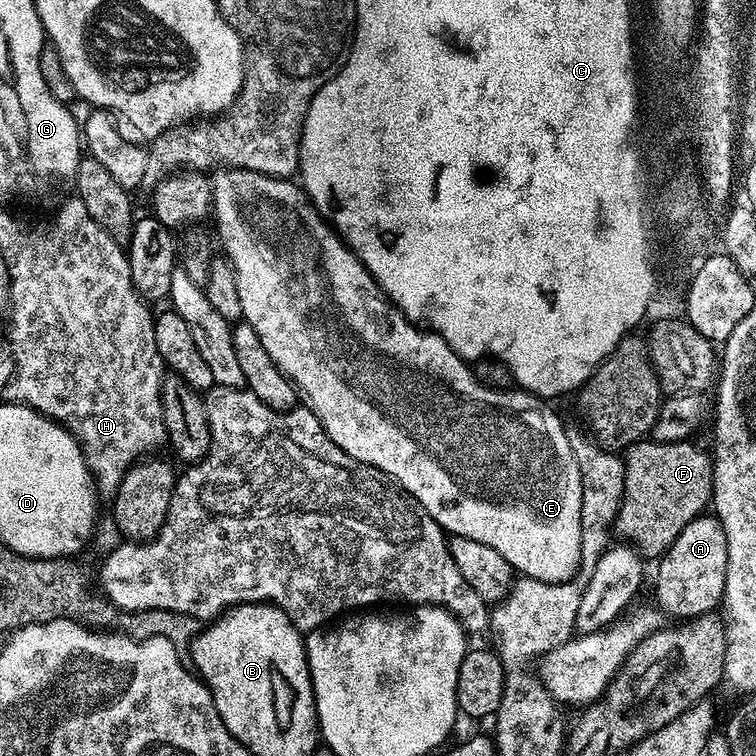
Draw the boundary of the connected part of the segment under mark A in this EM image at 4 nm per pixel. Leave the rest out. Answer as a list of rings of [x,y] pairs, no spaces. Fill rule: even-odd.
[[[712,514],[694,517],[668,547],[668,551],[659,557],[655,603],[665,613],[668,611],[672,616],[686,616],[685,618],[716,612],[724,598],[727,561],[726,530],[722,530],[720,521]]]

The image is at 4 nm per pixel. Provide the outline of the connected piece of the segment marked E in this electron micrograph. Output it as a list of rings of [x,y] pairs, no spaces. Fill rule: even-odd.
[[[233,168],[229,170],[220,170],[217,176],[212,180],[213,190],[213,205],[214,205],[214,221],[216,220],[216,228],[220,231],[220,240],[224,243],[222,248],[223,255],[227,256],[228,260],[234,266],[236,281],[238,282],[238,299],[242,302],[242,320],[243,323],[254,326],[254,330],[258,334],[258,338],[262,342],[262,346],[266,346],[266,354],[270,354],[270,358],[274,358],[274,362],[278,366],[278,370],[282,370],[284,375],[291,380],[296,387],[299,399],[302,401],[303,407],[309,408],[318,418],[318,422],[324,427],[324,433],[338,445],[346,454],[350,454],[350,458],[354,458],[363,464],[369,464],[384,473],[389,480],[395,482],[409,496],[415,498],[424,509],[426,514],[430,514],[430,518],[434,518],[434,522],[438,522],[445,533],[461,536],[462,538],[474,538],[474,542],[482,542],[482,546],[490,546],[490,550],[498,550],[498,554],[502,554],[502,558],[506,558],[509,569],[520,571],[521,577],[529,580],[541,580],[547,584],[563,584],[571,581],[572,576],[576,572],[576,567],[581,567],[582,561],[580,558],[580,543],[582,542],[582,474],[580,467],[576,461],[576,449],[573,441],[568,441],[568,432],[564,429],[562,421],[556,417],[556,412],[551,408],[551,403],[545,402],[541,397],[532,395],[531,392],[523,390],[501,390],[498,388],[487,388],[475,374],[475,371],[465,362],[461,356],[450,347],[441,336],[436,335],[431,330],[425,330],[423,327],[417,326],[411,320],[407,320],[400,312],[399,308],[385,296],[383,290],[378,286],[378,282],[366,270],[366,266],[361,262],[354,253],[350,251],[347,244],[336,235],[336,229],[316,211],[316,207],[312,205],[312,201],[308,199],[308,193],[304,191],[299,183],[293,182],[288,178],[278,176],[267,176],[266,174],[258,174],[250,172],[245,168]]]

